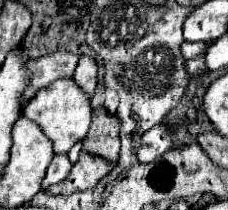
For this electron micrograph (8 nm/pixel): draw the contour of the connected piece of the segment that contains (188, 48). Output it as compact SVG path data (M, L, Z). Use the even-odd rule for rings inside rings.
M183 42L181 50L183 50L183 56L185 56L187 60L191 60L191 58L203 56L203 50L205 50L207 46L209 46L207 42Z

